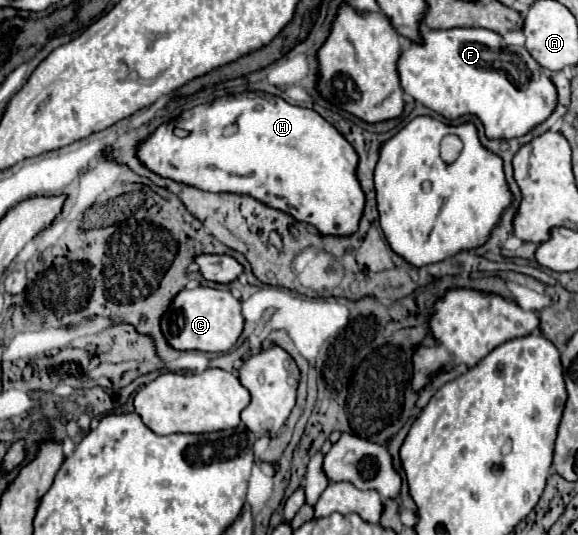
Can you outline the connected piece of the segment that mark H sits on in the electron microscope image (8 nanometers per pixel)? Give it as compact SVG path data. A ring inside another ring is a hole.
M256 91L256 93L240 93L240 95L230 95L230 97L220 97L220 99L214 99L212 103L204 103L204 105L198 105L198 107L194 107L190 111L184 111L172 123L160 125L154 131L154 135L140 147L138 157L140 157L140 161L148 169L156 171L162 177L170 177L170 179L174 179L178 183L186 183L186 185L192 185L192 187L198 187L198 189L204 189L204 191L228 191L228 193L252 195L254 199L266 203L266 205L270 205L274 209L280 209L280 211L290 213L298 221L304 221L308 225L314 225L324 235L350 235L350 233L354 233L358 229L358 221L360 221L362 211L364 211L364 193L362 193L360 183L358 183L356 173L354 173L356 171L356 165L358 165L358 155L352 149L352 145L326 119L322 119L316 111L290 105L282 97L268 95L268 93L260 93L260 91ZM174 129L182 129L188 135L178 137L178 135L174 135Z

